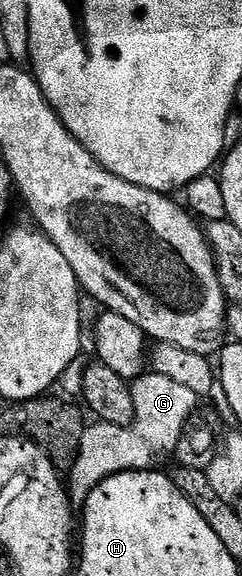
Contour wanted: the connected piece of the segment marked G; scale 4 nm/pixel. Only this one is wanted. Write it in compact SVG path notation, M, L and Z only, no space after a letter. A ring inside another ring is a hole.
M154 371L143 374L130 386L135 417L132 425L97 421L94 422L95 425L90 424L84 428L78 457L67 475L68 497L74 510L82 510L92 491L108 477L150 469L160 457L172 456L199 403L199 396L188 387Z

